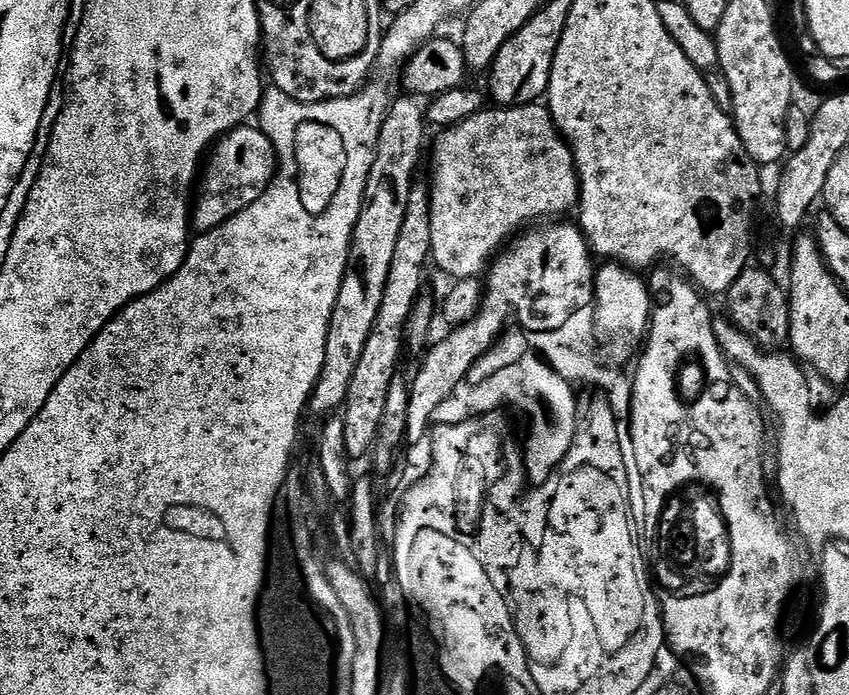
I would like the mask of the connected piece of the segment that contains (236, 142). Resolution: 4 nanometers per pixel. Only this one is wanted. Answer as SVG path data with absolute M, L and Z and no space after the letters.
M259 126L233 128L220 137L203 165L202 183L194 196L194 211L190 220L195 231L202 233L214 230L258 202L276 177L276 165L274 146Z

